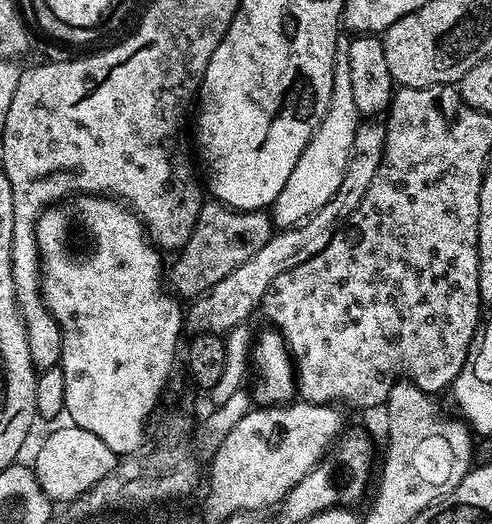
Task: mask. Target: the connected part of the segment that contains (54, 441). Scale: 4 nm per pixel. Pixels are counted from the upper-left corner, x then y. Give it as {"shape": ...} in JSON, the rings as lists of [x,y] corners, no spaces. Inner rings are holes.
{"shape":[[[66,424],[49,433],[35,454],[31,467],[45,495],[52,501],[70,503],[114,471],[119,463],[115,452],[98,435]]]}

